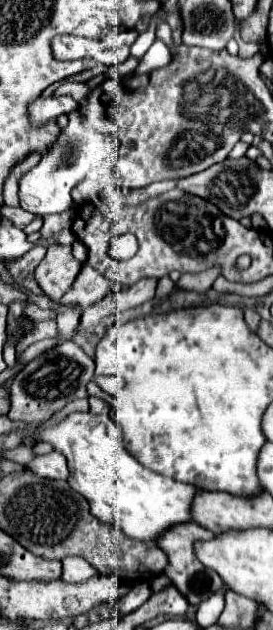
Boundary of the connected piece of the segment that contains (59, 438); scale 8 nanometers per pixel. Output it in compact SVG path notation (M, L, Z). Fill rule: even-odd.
M72 412L58 424L24 438L22 446L32 446L34 442L52 444L54 452L60 452L68 462L70 488L86 498L90 512L100 522L120 526L130 538L154 542L162 530L192 520L190 504L198 488L140 466L140 462L124 450L122 430L110 416Z

